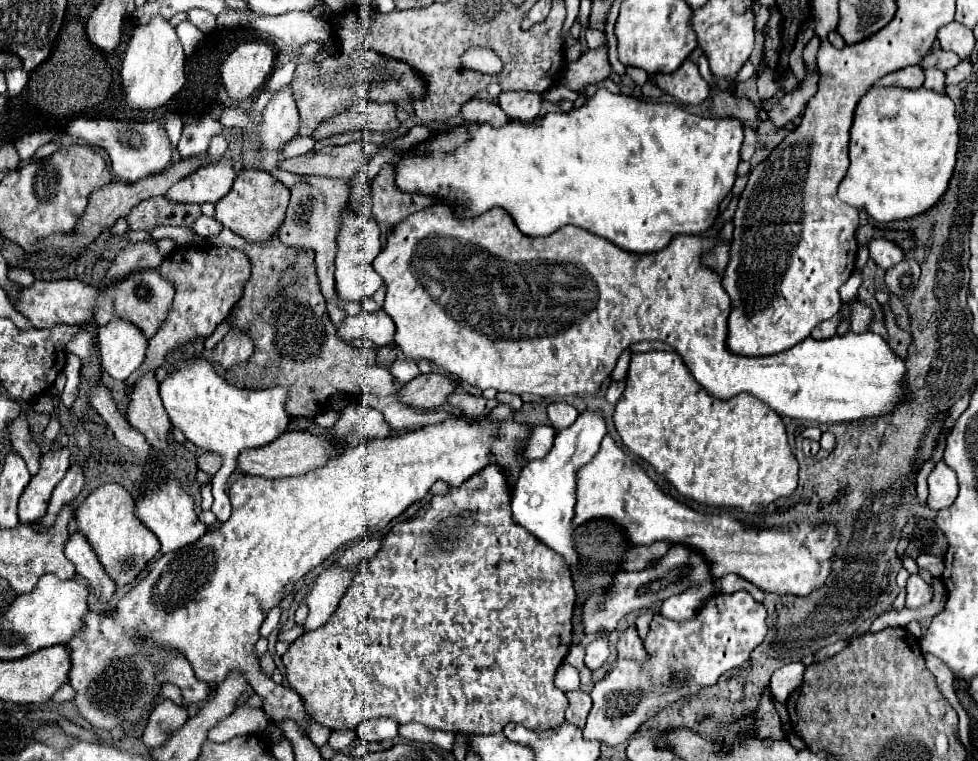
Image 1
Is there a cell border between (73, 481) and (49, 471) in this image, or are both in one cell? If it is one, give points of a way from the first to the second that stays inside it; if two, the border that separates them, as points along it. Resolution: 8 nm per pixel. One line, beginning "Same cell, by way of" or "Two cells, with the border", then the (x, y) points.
Two cells, with the border (31, 525), (46, 515), (54, 488), (62, 481), (71, 465)

